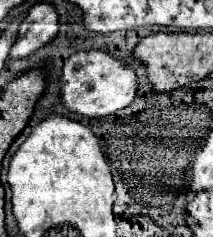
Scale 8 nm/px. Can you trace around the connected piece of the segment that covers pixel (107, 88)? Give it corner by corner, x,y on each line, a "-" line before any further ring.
97,49
81,51
65,61
61,75
61,99
71,111
83,117
93,119
111,115
133,103
137,91
139,91
139,77
135,69
125,59
121,59
111,51
97,51

